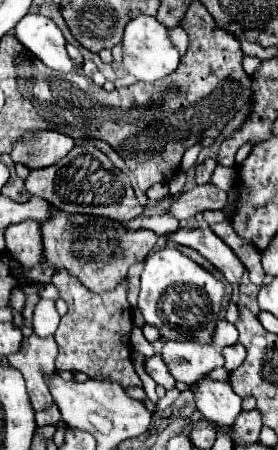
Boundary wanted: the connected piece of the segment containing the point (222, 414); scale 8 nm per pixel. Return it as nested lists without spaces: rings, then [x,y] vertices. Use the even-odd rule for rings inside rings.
[[[198,381],[196,393],[198,411],[204,419],[218,425],[234,425],[236,417],[242,413],[242,397],[238,397],[226,381]]]

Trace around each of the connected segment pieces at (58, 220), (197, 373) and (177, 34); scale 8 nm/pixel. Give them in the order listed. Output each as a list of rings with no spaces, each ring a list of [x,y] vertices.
[[[50,205],[50,217],[40,221],[42,243],[44,243],[44,257],[56,271],[66,269],[72,277],[82,281],[90,293],[106,293],[116,289],[126,275],[130,265],[142,263],[146,255],[158,241],[158,235],[148,229],[130,231],[122,223],[108,219],[108,217],[94,217],[94,215],[80,215],[80,213],[64,213]]]
[[[168,341],[162,349],[162,359],[170,375],[176,381],[182,381],[188,385],[206,377],[212,369],[224,365],[224,357],[220,349],[214,349],[214,345],[198,347],[198,345],[192,345],[190,341],[184,341],[184,343]]]
[[[178,27],[178,29],[172,29],[172,39],[176,41],[176,45],[178,45],[178,49],[180,49],[180,53],[184,55],[186,53],[186,49],[188,49],[188,33],[186,33],[186,29],[184,27]]]

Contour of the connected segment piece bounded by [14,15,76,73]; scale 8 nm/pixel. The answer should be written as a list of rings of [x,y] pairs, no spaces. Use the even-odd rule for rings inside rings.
[[[26,15],[14,29],[14,35],[30,53],[34,53],[46,67],[62,73],[76,71],[66,53],[66,39],[58,25],[42,15]]]

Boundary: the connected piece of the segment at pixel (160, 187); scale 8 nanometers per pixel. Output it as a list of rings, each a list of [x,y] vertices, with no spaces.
[[[158,183],[158,185],[150,187],[146,195],[148,195],[148,199],[150,199],[152,203],[156,203],[156,201],[162,201],[164,197],[168,197],[168,185],[164,185],[164,183]]]

